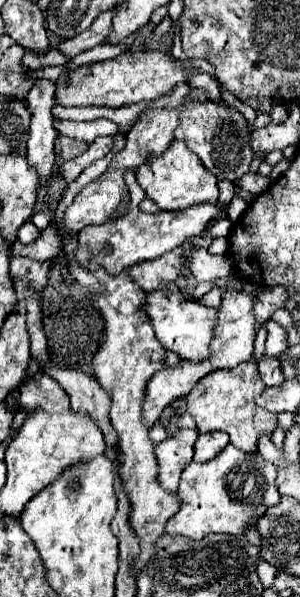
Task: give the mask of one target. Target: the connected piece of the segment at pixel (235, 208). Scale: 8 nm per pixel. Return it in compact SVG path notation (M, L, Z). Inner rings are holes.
M233 197L231 199L231 203L229 203L229 207L227 207L227 217L231 219L231 221L237 221L243 213L245 213L245 209L247 209L247 203L241 199L241 197Z

